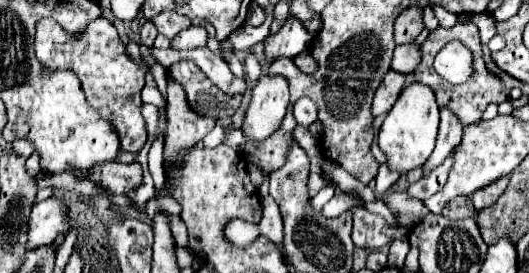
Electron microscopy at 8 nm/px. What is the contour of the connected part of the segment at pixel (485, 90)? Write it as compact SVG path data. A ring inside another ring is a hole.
M473 22L455 24L453 28L437 28L435 32L431 32L431 34L427 36L427 40L421 44L421 64L415 68L413 76L415 76L415 82L421 82L421 84L429 86L429 88L435 92L439 108L449 108L463 124L473 124L473 122L477 122L477 120L483 116L483 112L485 112L485 108L487 108L489 102L501 104L503 100L507 100L503 80L501 80L497 74L493 74L493 72L485 66L483 52L481 52L481 42L479 42L479 28L477 28ZM451 40L461 40L461 42L473 52L473 60L475 60L473 76L471 76L465 84L461 84L461 86L453 86L453 84L443 82L443 78L441 78L441 76L435 72L435 68L433 68L435 54L437 54L447 42L451 42Z

